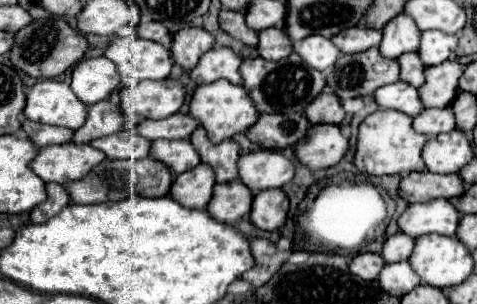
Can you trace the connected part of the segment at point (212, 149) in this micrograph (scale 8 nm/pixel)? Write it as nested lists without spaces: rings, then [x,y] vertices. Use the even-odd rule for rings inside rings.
[[[198,126],[190,134],[190,144],[200,154],[200,160],[214,170],[216,182],[232,182],[238,178],[236,160],[240,156],[240,146],[234,140],[224,140],[220,144],[212,144],[206,138],[206,130],[202,126]]]

